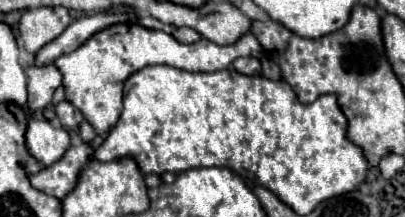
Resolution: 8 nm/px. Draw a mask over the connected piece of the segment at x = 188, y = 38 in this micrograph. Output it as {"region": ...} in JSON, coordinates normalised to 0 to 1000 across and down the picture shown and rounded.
{"region":[[[437,129],[437,138],[427,147],[427,166],[432,166],[442,194],[452,194],[452,203],[477,203],[477,194],[486,194],[486,184],[496,175],[477,129]]]}

